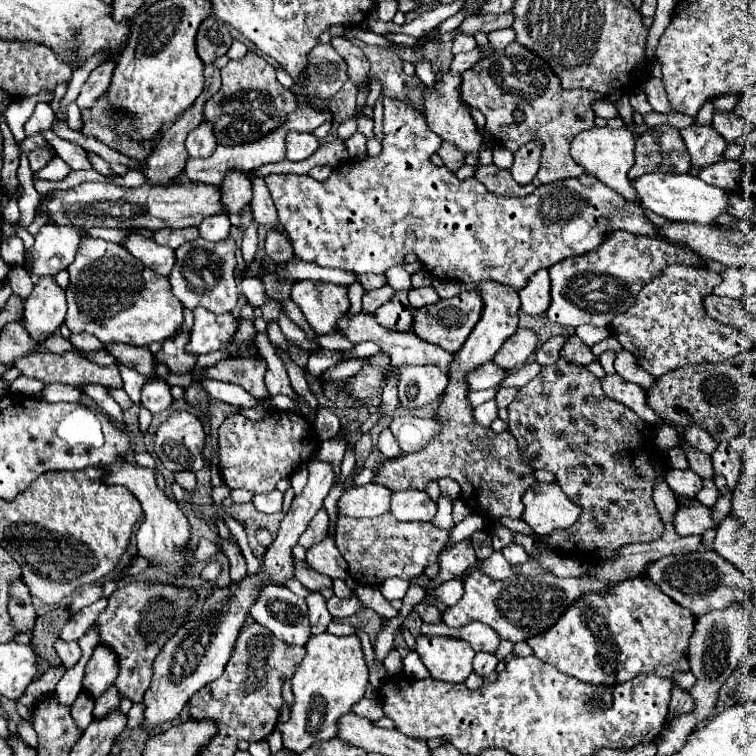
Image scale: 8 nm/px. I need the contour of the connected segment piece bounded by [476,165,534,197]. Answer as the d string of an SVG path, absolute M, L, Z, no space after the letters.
M482 165L476 171L476 179L488 185L488 191L504 197L526 197L534 191L534 185L520 185L508 175L506 169L500 169L496 165Z

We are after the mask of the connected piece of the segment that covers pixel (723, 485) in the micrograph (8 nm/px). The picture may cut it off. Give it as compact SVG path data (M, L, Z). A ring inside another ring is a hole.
M722 441L712 457L714 457L714 483L720 495L726 495L734 491L736 483L740 481L742 457L736 449L728 445L728 441Z

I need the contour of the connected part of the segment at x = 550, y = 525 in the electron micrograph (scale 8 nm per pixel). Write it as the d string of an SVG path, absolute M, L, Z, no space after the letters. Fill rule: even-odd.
M540 483L524 495L524 521L536 531L536 535L546 535L556 529L572 527L582 509L572 503L558 485Z

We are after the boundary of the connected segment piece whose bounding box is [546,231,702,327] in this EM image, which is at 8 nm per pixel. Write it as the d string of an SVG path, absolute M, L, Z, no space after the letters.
M614 231L596 251L568 257L548 269L552 281L552 301L546 309L546 317L552 323L566 327L578 327L582 323L606 327L610 325L614 313L624 313L634 303L640 287L644 287L644 283L648 283L656 271L662 271L672 263L702 267L702 261L690 249L682 249L668 241L646 235Z

